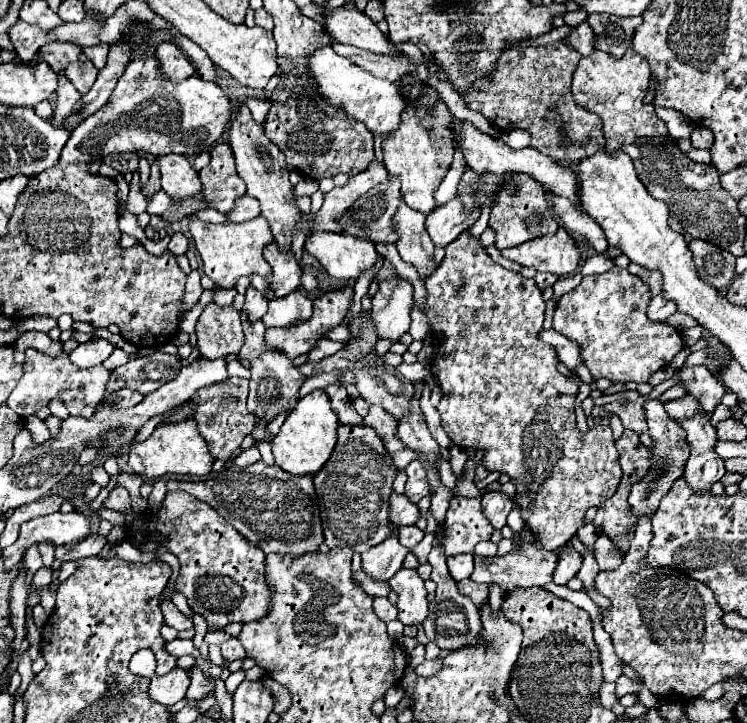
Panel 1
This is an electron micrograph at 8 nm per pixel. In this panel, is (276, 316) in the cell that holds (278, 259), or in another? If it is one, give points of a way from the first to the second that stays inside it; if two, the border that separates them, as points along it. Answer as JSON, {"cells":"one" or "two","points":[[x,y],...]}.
{"cells":"two","points":[[274,298],[281,298],[287,296],[288,294],[291,294],[294,290],[301,289]]}

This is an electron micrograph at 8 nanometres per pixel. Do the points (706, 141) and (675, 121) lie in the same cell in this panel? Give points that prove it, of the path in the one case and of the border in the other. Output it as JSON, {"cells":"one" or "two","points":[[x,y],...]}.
{"cells":"two","points":[[690,139],[690,136],[692,135],[692,132],[695,130],[696,126]]}

